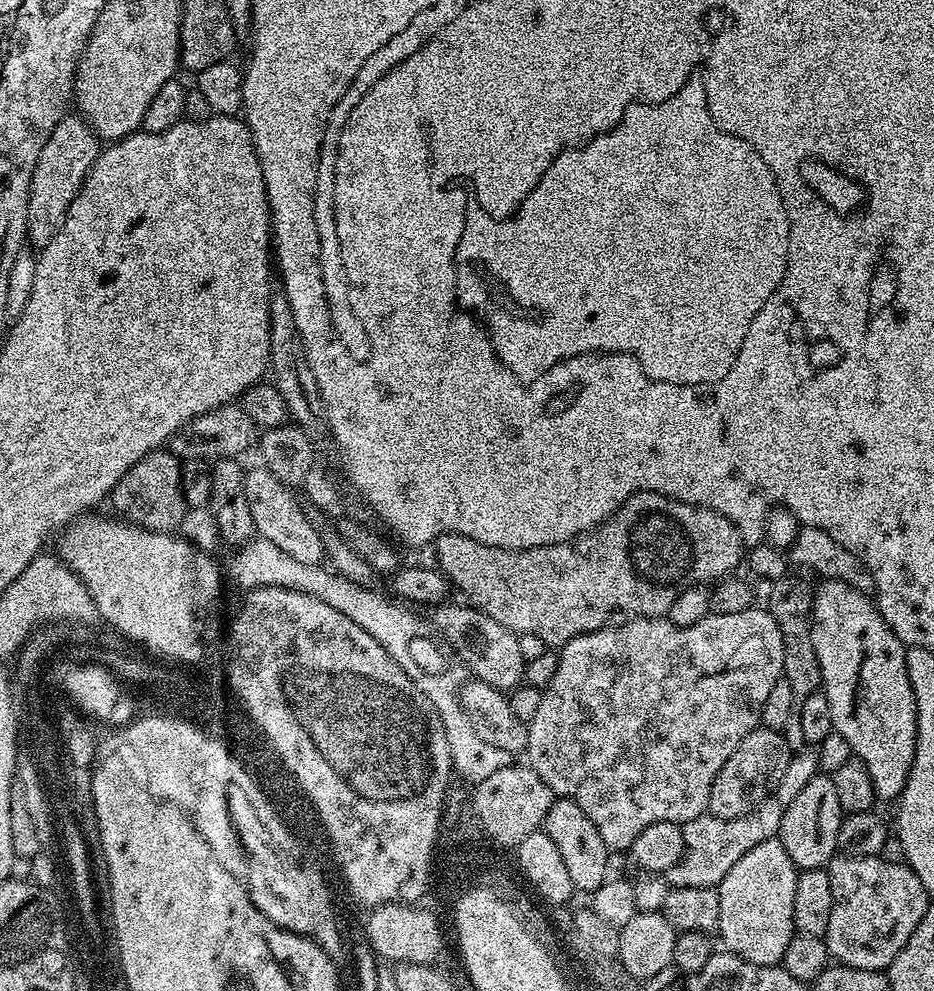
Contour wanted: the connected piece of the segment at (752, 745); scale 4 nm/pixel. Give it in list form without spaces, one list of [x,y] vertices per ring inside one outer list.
[[[758,726],[750,734],[746,734],[746,738],[738,742],[738,750],[734,750],[730,758],[726,758],[726,766],[718,770],[718,778],[714,778],[714,786],[708,799],[708,812],[727,820],[742,818],[753,812],[778,786],[793,755],[793,749],[788,747],[788,740],[783,732]]]

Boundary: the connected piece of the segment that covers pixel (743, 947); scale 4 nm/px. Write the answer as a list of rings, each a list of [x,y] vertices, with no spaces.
[[[778,838],[758,842],[754,850],[742,854],[734,866],[722,878],[718,885],[720,893],[720,927],[718,929],[718,940],[720,940],[727,951],[742,957],[751,964],[779,965],[786,954],[786,946],[790,946],[790,938],[793,934],[792,919],[794,918],[794,886],[798,869],[793,864],[790,854],[782,846]]]

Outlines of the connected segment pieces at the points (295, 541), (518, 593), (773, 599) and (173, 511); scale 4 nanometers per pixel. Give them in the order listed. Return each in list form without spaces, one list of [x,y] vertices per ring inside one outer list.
[[[257,466],[253,472],[245,471],[244,485],[246,486],[246,503],[250,505],[252,526],[259,539],[269,540],[283,553],[290,554],[295,561],[319,564],[325,559],[324,536],[316,529],[317,525],[308,519],[307,511],[303,507],[300,509],[299,502],[292,497],[293,489],[289,485],[278,482],[278,478],[274,478],[274,474],[270,474],[263,466]]]
[[[635,492],[633,496],[626,498],[623,506],[609,520],[599,524],[592,531],[577,536],[575,540],[568,541],[566,544],[551,544],[541,548],[527,548],[521,552],[512,552],[509,548],[495,548],[494,546],[486,546],[482,542],[474,542],[474,538],[466,538],[462,534],[444,532],[436,537],[434,541],[435,548],[436,556],[440,559],[440,564],[438,563],[439,571],[448,577],[451,587],[455,591],[457,588],[468,599],[465,601],[471,607],[478,609],[478,611],[490,618],[494,618],[494,622],[506,626],[506,630],[517,634],[521,632],[538,634],[538,638],[542,638],[542,642],[546,646],[563,646],[569,644],[575,636],[581,636],[587,632],[596,632],[600,628],[623,624],[625,620],[634,620],[642,616],[663,617],[670,610],[670,606],[674,606],[674,602],[681,592],[685,592],[686,589],[693,586],[704,586],[709,582],[715,582],[729,575],[733,570],[739,569],[736,567],[739,564],[741,567],[742,564],[742,541],[740,535],[736,527],[725,516],[718,514],[712,508],[703,508],[697,504],[687,504],[681,500],[671,500],[670,497],[663,496],[657,492]]]
[[[789,574],[771,581],[768,592],[767,611],[771,612],[774,622],[778,622],[778,630],[782,630],[782,646],[784,647],[783,679],[790,682],[790,690],[794,690],[794,702],[799,706],[810,698],[810,694],[821,691],[820,667],[818,654],[814,654],[812,641],[812,593],[813,585],[799,580],[795,574]]]
[[[167,450],[146,454],[112,487],[110,504],[117,508],[119,515],[129,524],[144,528],[147,532],[175,533],[180,527],[186,505],[182,494],[180,457]]]

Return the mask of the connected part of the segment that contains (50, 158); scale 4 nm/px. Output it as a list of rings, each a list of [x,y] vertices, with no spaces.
[[[66,114],[58,122],[58,126],[54,126],[50,138],[46,138],[46,146],[42,146],[42,154],[38,154],[38,162],[34,166],[30,182],[28,240],[31,243],[43,246],[51,242],[54,234],[58,234],[68,207],[74,202],[78,190],[83,186],[101,151],[100,137],[83,116]]]

